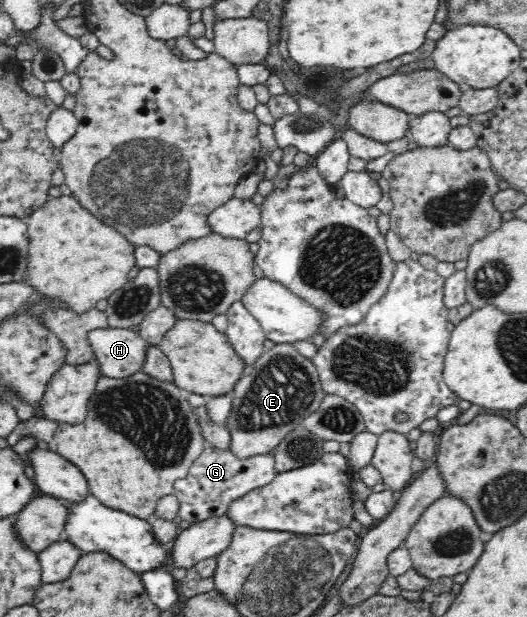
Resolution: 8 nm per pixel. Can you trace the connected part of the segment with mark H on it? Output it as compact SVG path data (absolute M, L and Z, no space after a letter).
M107 327L93 329L86 337L102 377L123 379L141 371L149 344L138 332Z

